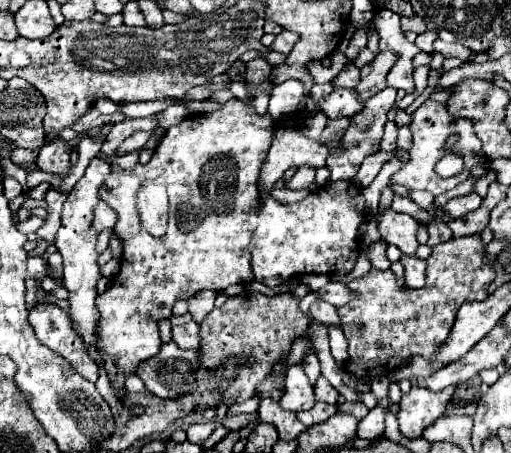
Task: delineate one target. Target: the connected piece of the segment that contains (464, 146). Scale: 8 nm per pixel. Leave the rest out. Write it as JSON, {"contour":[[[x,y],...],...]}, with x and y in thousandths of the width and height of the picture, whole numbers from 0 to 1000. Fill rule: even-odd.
{"contour":[[[832,223],[812,249],[808,249],[808,267],[804,267],[804,289],[808,289],[808,325],[800,333],[804,351],[800,360],[789,369],[789,377],[773,382],[765,391],[765,400],[796,413],[796,417],[832,417],[843,422],[847,430],[863,430],[879,417],[886,417],[894,404],[908,402],[920,389],[920,375],[926,364],[933,364],[937,355],[945,355],[941,342],[941,311],[933,307],[930,289],[926,289],[926,272],[918,272],[918,263],[890,263],[875,243],[873,227],[851,227],[851,223]],[[881,298],[894,298],[894,316],[885,325],[883,333],[898,338],[906,347],[906,377],[898,386],[886,386],[879,395],[867,395],[851,382],[851,364],[855,355],[867,347],[877,333],[871,318]]]}

